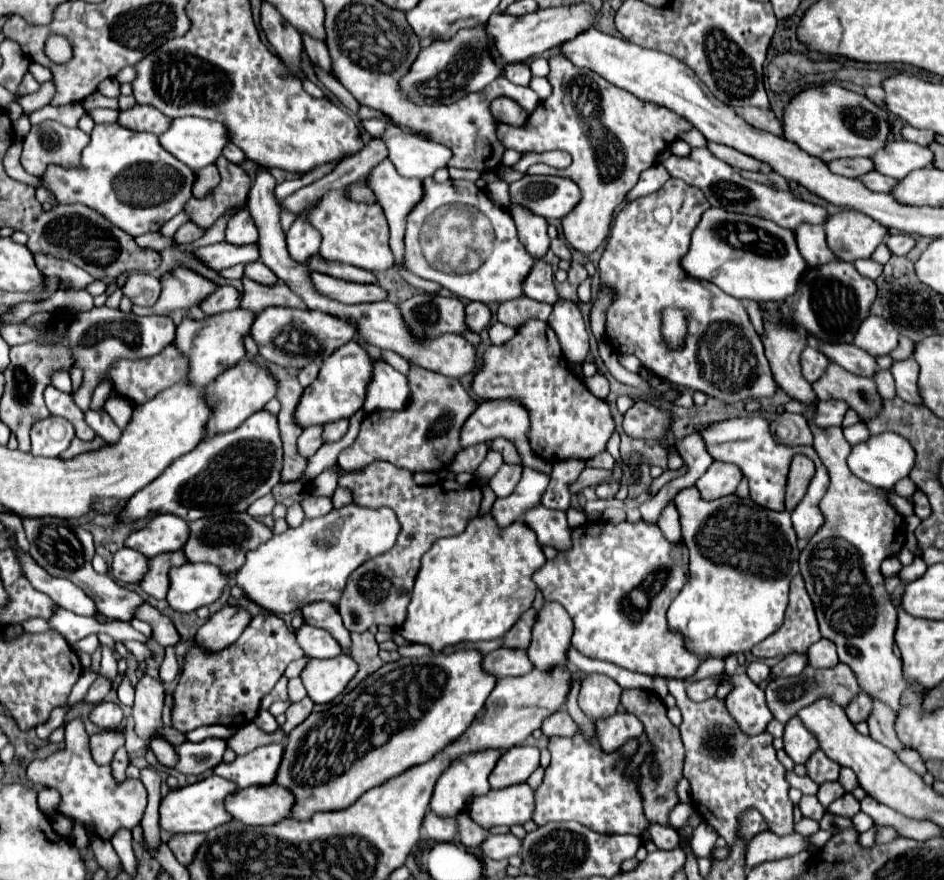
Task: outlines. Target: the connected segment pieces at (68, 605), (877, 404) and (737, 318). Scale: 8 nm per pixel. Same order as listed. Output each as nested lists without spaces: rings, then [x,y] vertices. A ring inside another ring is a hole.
[[[14,537],[8,539],[12,551],[16,553],[20,565],[22,565],[22,571],[26,575],[26,579],[32,583],[34,589],[46,593],[48,597],[52,597],[60,607],[76,613],[76,615],[88,615],[88,617],[94,617],[98,611],[96,611],[96,605],[94,601],[80,589],[76,587],[74,583],[70,583],[68,579],[60,579],[60,577],[52,577],[50,573],[46,573],[26,551],[20,549],[18,541]]]
[[[830,363],[826,373],[812,385],[818,399],[842,399],[846,401],[860,419],[870,421],[884,409],[884,401],[876,389],[874,379],[848,373],[836,363]]]
[[[670,179],[660,191],[632,201],[630,207],[624,207],[616,215],[614,227],[610,231],[600,259],[600,281],[616,289],[616,301],[610,305],[606,315],[606,339],[620,353],[626,347],[626,353],[636,355],[642,361],[642,365],[656,377],[666,379],[678,387],[702,391],[708,397],[716,397],[724,403],[748,401],[750,397],[774,397],[780,387],[772,377],[772,369],[764,355],[762,341],[754,331],[748,313],[744,311],[744,305],[736,297],[722,293],[722,289],[718,289],[714,283],[690,277],[680,265],[682,257],[688,253],[690,235],[708,207],[710,203],[706,201],[700,189],[694,189],[678,179]],[[668,307],[686,313],[688,331],[678,349],[670,349],[662,335],[660,311]]]

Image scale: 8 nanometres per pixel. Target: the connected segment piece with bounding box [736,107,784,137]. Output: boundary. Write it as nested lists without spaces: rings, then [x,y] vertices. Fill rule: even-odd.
[[[736,109],[736,113],[746,119],[750,125],[758,127],[758,129],[764,129],[768,133],[774,133],[778,137],[784,137],[784,127],[782,127],[782,121],[776,119],[776,115],[772,111],[764,111],[764,109]]]

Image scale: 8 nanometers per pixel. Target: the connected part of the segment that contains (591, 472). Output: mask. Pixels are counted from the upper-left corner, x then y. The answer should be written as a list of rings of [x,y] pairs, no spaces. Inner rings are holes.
[[[586,467],[586,469],[582,471],[580,479],[570,487],[570,491],[572,491],[572,493],[578,493],[578,491],[584,489],[584,487],[598,485],[598,483],[602,483],[602,481],[608,481],[612,475],[614,475],[614,469],[590,469],[590,467]]]

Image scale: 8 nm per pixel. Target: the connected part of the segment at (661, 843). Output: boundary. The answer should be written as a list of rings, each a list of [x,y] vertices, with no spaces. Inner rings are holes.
[[[650,823],[648,827],[650,835],[652,835],[652,841],[658,849],[676,849],[678,847],[678,833],[670,827],[660,827],[660,825],[654,825]]]

